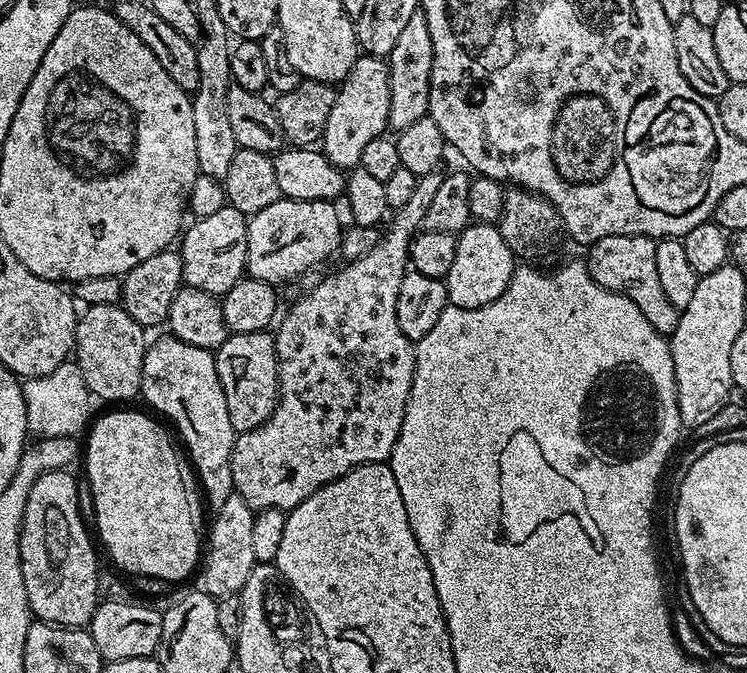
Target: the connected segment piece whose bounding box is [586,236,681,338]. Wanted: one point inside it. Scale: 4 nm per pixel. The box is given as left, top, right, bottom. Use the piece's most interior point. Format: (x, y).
(623, 264)

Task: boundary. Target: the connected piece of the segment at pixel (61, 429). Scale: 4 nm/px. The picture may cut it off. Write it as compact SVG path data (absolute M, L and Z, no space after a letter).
M74 360L60 363L50 374L29 377L21 385L26 404L29 431L40 438L77 435L76 432L85 424L92 402L91 392L82 378L79 364Z

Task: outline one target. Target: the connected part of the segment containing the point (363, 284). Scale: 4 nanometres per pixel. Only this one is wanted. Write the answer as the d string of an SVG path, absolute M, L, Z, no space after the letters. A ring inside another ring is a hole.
M440 170L419 177L410 202L395 209L392 229L384 232L368 253L349 259L345 268L330 273L321 284L314 285L285 314L280 329L274 332L280 398L270 418L254 430L239 433L232 448L232 487L253 510L294 509L310 498L310 494L346 475L351 468L359 464L379 464L391 457L416 369L413 341L408 340L398 326L398 290L404 273L410 268L408 247L412 237L421 231L444 178L445 173Z

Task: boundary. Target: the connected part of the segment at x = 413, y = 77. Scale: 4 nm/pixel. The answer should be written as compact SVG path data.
M416 11L406 22L398 42L394 42L394 50L387 57L388 73L390 74L390 114L388 128L399 130L418 118L428 115L430 102L430 86L432 85L432 67L434 66L434 46L430 42L430 26L426 26L423 11Z

